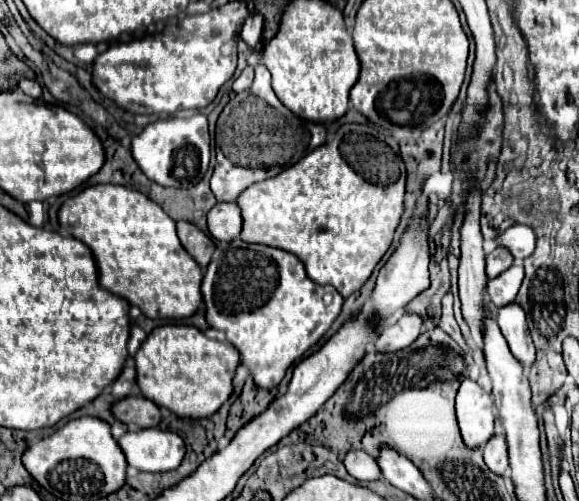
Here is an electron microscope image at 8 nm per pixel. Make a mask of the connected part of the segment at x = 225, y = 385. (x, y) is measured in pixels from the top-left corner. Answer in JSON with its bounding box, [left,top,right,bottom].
[135,325,239,419]

